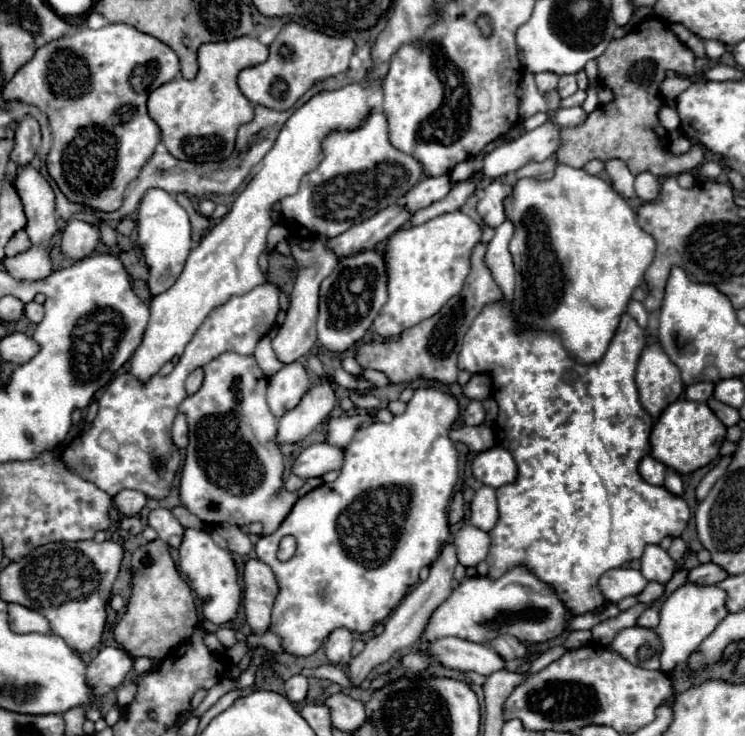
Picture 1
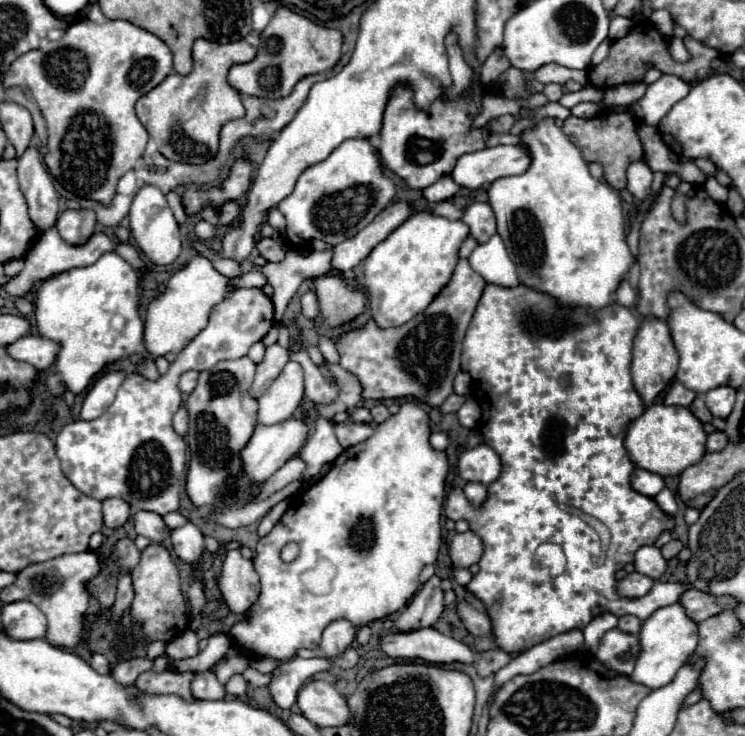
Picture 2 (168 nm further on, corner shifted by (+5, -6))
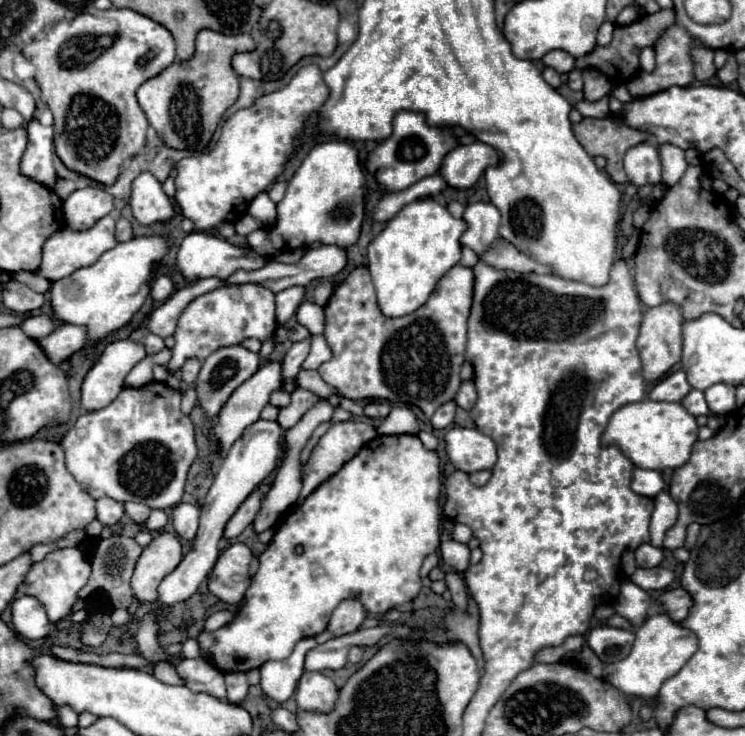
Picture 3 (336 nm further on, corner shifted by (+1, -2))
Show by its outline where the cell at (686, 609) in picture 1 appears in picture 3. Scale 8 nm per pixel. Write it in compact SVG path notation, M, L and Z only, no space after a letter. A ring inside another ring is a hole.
M658 613L654 617L648 617L646 623L636 629L636 641L630 655L618 663L610 663L604 667L604 679L624 695L652 699L658 695L662 683L668 677L676 675L696 649L698 639L692 631L682 629L668 615Z

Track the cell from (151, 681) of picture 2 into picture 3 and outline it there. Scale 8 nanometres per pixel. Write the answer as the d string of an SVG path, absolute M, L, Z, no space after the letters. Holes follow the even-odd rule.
M166 661L154 665L154 677L158 677L158 679L164 681L164 683L170 683L170 685L182 685L182 677L180 677L178 671L176 671L170 663L166 663Z

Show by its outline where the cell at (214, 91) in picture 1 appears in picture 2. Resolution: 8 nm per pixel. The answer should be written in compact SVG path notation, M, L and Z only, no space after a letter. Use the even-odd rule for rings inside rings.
M198 39L192 48L192 73L186 77L170 73L158 87L138 99L136 115L166 159L200 165L216 157L220 129L228 121L242 119L244 115L240 93L226 81L228 71L236 63L248 63L250 59L254 59L254 55L256 49L246 41L220 45Z

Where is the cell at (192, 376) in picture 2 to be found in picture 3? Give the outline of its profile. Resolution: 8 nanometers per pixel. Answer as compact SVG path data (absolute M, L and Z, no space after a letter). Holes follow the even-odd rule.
M188 359L186 363L184 363L184 367L180 369L182 371L182 381L184 383L194 383L196 381L196 377L198 377L198 371L200 371L200 361L198 359Z

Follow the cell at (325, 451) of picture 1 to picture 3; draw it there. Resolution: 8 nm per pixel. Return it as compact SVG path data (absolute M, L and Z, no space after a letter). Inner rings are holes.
M262 485L258 491L254 491L240 507L238 511L232 515L230 523L226 523L226 531L224 531L224 539L234 539L238 537L256 517L258 509L260 509L260 501L262 501L262 495L268 491L268 485Z

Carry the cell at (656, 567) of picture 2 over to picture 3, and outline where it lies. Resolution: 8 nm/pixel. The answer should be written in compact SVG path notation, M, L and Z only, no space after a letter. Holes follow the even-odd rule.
M642 543L636 549L636 563L638 567L658 567L662 561L662 549L650 545L650 543Z

